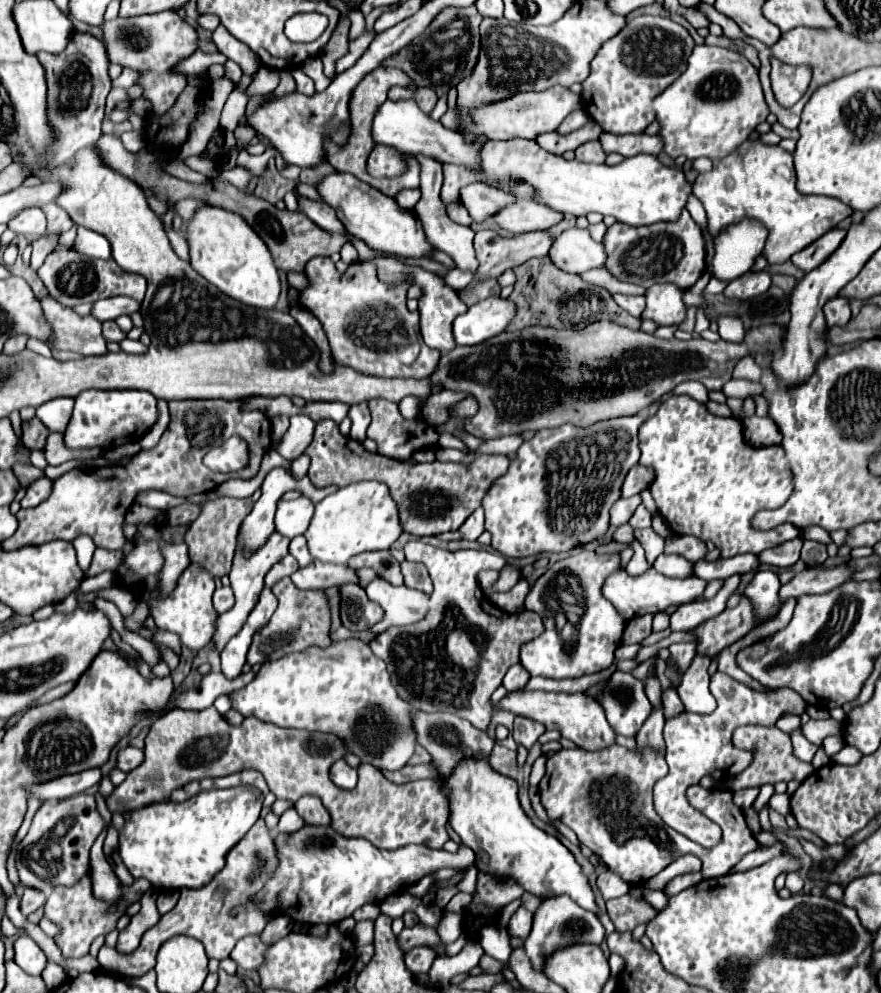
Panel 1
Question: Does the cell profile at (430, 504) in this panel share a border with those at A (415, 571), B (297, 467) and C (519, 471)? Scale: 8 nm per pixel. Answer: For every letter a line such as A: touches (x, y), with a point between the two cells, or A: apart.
A: apart
B: touches (310, 462)
C: touches (494, 481)

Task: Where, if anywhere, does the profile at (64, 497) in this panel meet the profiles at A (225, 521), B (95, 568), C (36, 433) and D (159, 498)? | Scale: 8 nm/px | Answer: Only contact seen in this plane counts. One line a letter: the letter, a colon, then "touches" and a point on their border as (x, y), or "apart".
A: touches (195, 494)
B: touches (108, 549)
C: apart
D: touches (161, 491)

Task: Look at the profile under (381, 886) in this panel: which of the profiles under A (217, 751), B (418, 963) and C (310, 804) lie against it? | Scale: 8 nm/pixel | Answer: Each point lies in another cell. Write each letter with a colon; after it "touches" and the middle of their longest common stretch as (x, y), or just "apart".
A: touches (382, 847)
B: apart
C: touches (317, 825)

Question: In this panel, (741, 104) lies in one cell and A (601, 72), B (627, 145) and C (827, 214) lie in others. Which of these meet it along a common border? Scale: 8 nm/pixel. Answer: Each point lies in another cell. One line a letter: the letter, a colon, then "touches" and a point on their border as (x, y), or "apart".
A: touches (671, 84)
B: touches (662, 142)
C: touches (731, 151)

